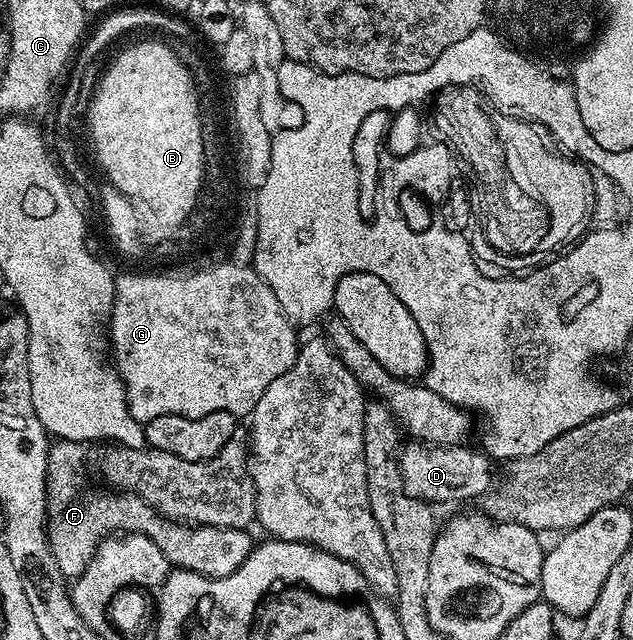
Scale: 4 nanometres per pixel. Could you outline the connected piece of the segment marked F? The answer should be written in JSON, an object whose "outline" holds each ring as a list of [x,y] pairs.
{"outline":[[[63,439],[54,441],[48,447],[46,464],[47,543],[49,543],[51,555],[54,556],[58,570],[62,572],[64,578],[74,580],[82,577],[86,573],[87,567],[90,566],[99,543],[104,538],[120,533],[149,537],[157,545],[157,548],[164,552],[172,567],[193,571],[200,577],[224,578],[232,575],[251,555],[255,547],[255,540],[252,540],[247,530],[223,530],[218,526],[186,526],[183,523],[173,522],[156,512],[149,503],[127,491],[111,492],[108,497],[100,496],[97,492],[84,492],[81,482],[85,470],[85,450],[87,448],[84,443]]]}

